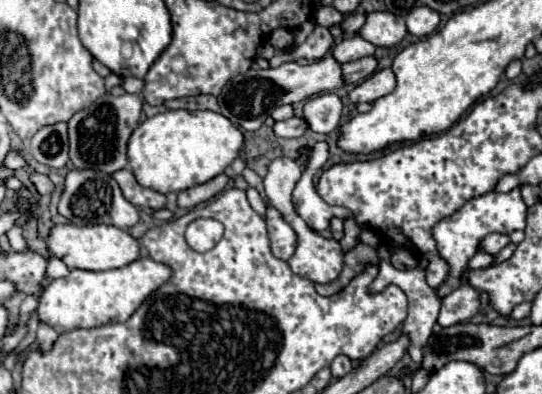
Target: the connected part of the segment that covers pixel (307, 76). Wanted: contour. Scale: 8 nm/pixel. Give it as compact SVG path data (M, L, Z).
M325 55L319 61L311 61L309 65L301 67L299 63L283 63L277 69L249 69L247 73L241 73L233 77L225 85L225 89L219 93L219 107L221 113L235 123L241 129L257 131L263 125L263 119L271 115L273 107L291 105L303 99L309 99L323 91L333 91L337 87L343 87L343 71L341 63L333 55Z

